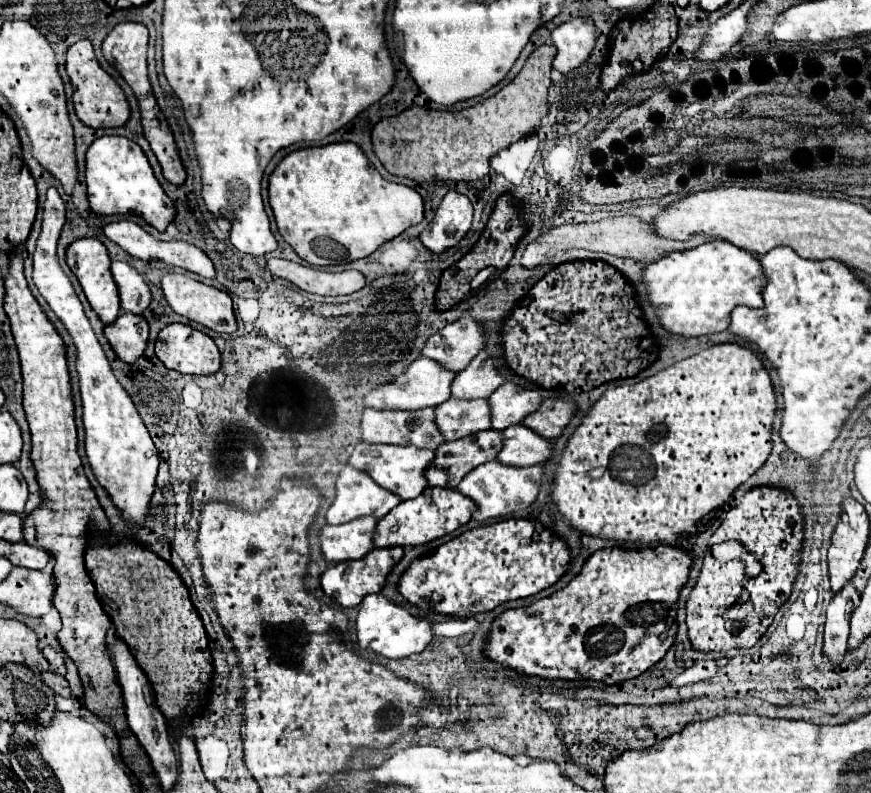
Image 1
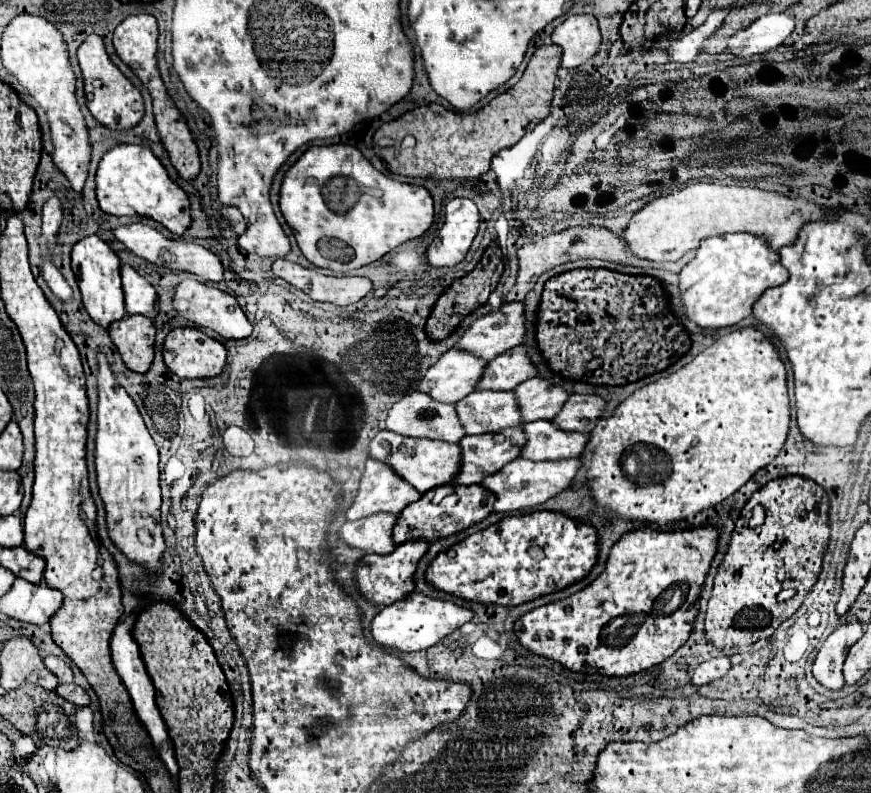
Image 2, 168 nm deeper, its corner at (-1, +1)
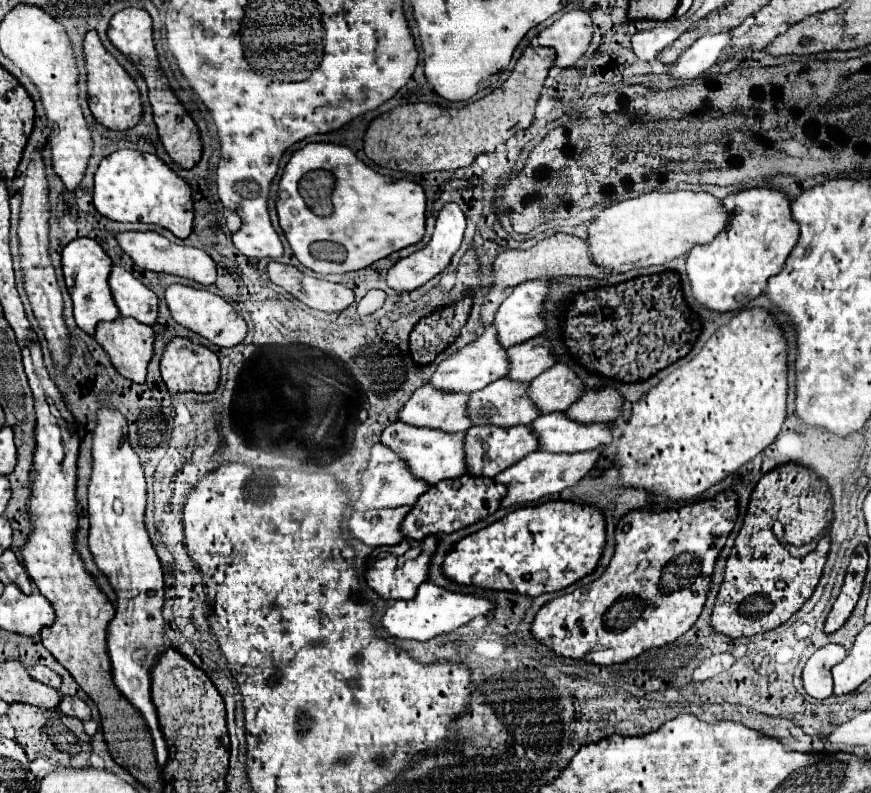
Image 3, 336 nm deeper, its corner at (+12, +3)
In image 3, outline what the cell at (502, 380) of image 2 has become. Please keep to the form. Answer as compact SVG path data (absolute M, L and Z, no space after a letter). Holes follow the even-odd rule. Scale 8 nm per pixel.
M534 337L520 345L506 349L508 355L508 373L506 379L512 381L532 381L546 369L550 369L556 359L548 347L546 337Z

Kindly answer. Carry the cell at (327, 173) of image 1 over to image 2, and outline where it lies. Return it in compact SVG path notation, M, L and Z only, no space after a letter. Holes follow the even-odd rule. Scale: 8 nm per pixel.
M319 145L309 147L299 161L287 171L281 185L281 213L293 235L297 239L303 255L317 267L331 269L335 273L347 273L381 259L391 249L399 247L405 241L421 237L433 223L433 199L425 187L399 183L379 173L359 149L351 145ZM347 175L359 181L365 187L377 189L377 195L361 195L357 205L345 213L337 215L327 209L321 197L321 185L335 177ZM321 239L339 239L339 241L321 241Z

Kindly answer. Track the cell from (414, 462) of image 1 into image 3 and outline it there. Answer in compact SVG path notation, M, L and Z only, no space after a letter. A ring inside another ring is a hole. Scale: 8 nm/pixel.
M392 423L388 425L382 435L380 443L390 447L402 461L406 461L410 473L428 483L436 485L444 479L456 479L464 475L464 433L440 433L438 429L420 429L410 427L404 423Z

